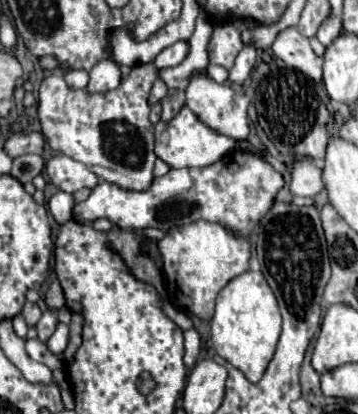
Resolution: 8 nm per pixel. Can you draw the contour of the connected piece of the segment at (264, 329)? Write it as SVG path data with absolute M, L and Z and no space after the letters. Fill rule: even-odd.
M245 272L237 278L233 278L217 296L217 308L211 318L211 340L215 346L215 352L231 366L241 370L249 382L259 382L261 374L265 374L265 366L269 364L269 358L273 358L273 350L277 346L281 334L281 313L275 294L269 290L269 284L265 282L261 272Z

